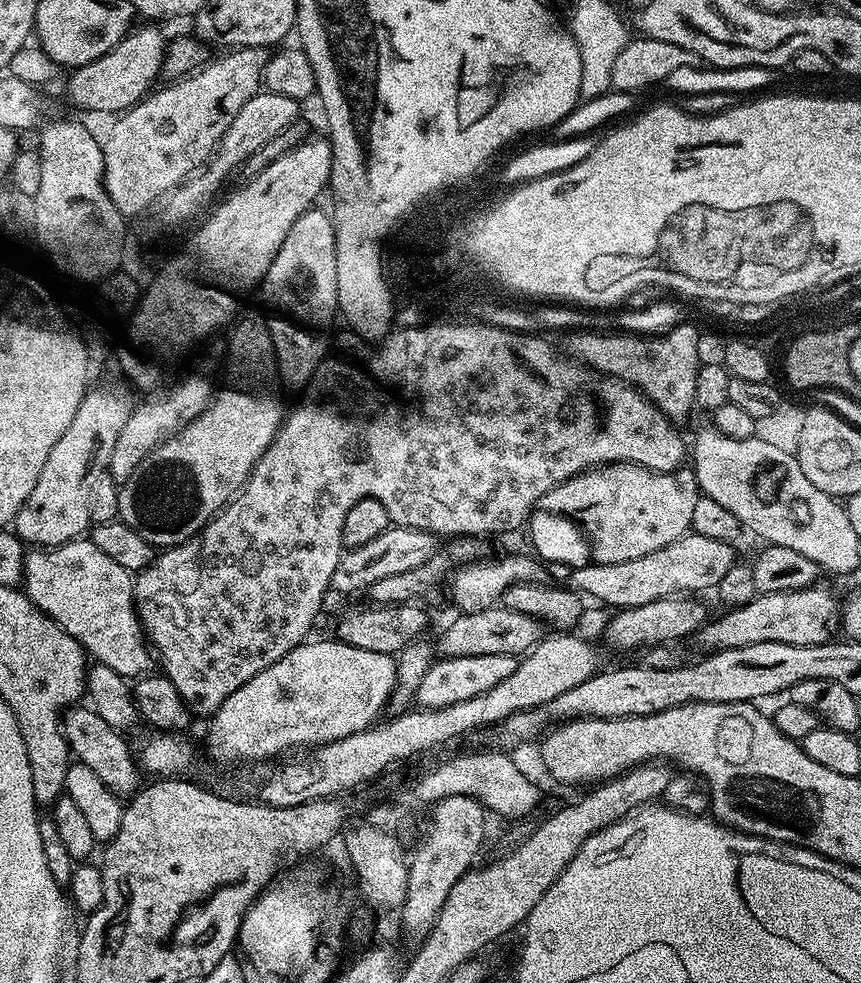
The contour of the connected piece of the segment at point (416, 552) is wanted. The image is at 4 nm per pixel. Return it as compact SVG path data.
M396 525L390 526L370 542L362 546L347 549L339 560L334 574L331 576L329 587L342 594L364 593L376 582L384 580L392 575L398 575L406 571L412 571L426 563L428 559L437 555L437 537L423 529L402 528Z

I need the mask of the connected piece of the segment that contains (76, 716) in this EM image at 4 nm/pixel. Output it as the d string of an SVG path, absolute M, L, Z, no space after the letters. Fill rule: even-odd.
M91 707L76 708L72 713L67 713L62 724L62 731L68 740L71 755L79 763L90 766L110 791L121 798L128 798L141 787L142 768L134 752L128 749L128 744L123 740L121 733L112 728Z

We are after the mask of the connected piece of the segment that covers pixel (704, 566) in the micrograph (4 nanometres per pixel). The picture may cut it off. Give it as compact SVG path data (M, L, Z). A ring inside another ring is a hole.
M694 532L686 534L672 544L658 549L640 559L631 559L628 562L579 565L575 567L567 582L569 589L585 597L592 596L613 608L625 608L642 606L654 600L663 599L673 594L681 593L682 588L686 590L704 590L716 584L721 585L729 570L734 566L734 554L727 541L714 539L711 536L703 536Z

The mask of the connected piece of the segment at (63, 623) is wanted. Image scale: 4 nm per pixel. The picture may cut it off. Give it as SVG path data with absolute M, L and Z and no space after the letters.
M91 539L29 551L24 557L22 588L32 605L73 636L93 661L110 666L125 678L139 678L153 671L154 652L136 614L133 573L98 550Z

